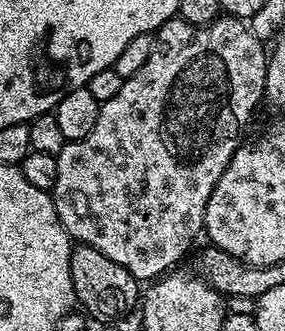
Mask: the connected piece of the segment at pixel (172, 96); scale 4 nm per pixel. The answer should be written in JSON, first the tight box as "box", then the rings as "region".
{"box":[52,17,268,281],"region":[[[175,17],[153,32],[153,36],[154,44],[148,61],[144,61],[144,65],[138,72],[132,73],[132,77],[123,79],[112,101],[101,103],[100,117],[96,117],[96,126],[92,129],[92,133],[88,133],[88,137],[67,141],[63,145],[62,152],[58,155],[56,185],[52,192],[54,208],[60,217],[63,229],[68,232],[71,240],[75,244],[83,243],[92,249],[100,249],[104,257],[116,261],[116,265],[124,265],[124,269],[128,269],[128,273],[132,273],[132,277],[139,281],[154,281],[175,270],[181,264],[178,262],[185,257],[190,242],[197,235],[203,234],[202,222],[204,209],[208,205],[208,197],[212,197],[212,189],[216,189],[216,181],[220,181],[224,169],[228,169],[228,161],[232,161],[236,149],[240,146],[240,140],[243,138],[241,137],[242,130],[245,129],[250,114],[257,109],[258,102],[260,104],[263,102],[266,94],[268,51],[263,40],[257,39],[243,20],[219,17],[213,19],[208,25],[197,27]]]}

